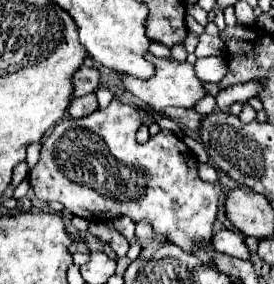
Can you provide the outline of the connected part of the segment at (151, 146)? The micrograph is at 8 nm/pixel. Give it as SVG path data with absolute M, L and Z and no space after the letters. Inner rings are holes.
M112 100L108 108L96 110L84 118L62 120L52 134L44 140L40 150L38 164L30 170L30 186L36 196L44 202L60 202L72 214L82 216L94 222L108 222L118 216L130 216L134 222L148 220L156 234L164 236L168 242L180 246L182 250L196 254L208 268L214 268L214 248L200 246L202 240L212 242L214 222L218 214L220 198L226 196L226 190L220 182L204 182L198 176L198 162L194 154L176 138L170 130L160 130L146 144L136 142L136 132L142 126L142 116L136 108Z

